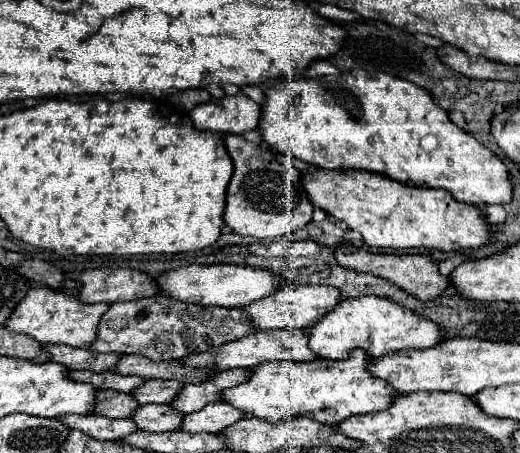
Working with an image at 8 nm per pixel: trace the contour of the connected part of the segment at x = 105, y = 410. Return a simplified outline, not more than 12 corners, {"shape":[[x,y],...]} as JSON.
{"shape":[[99,390],[97,414],[131,418],[139,408],[133,394]]}

